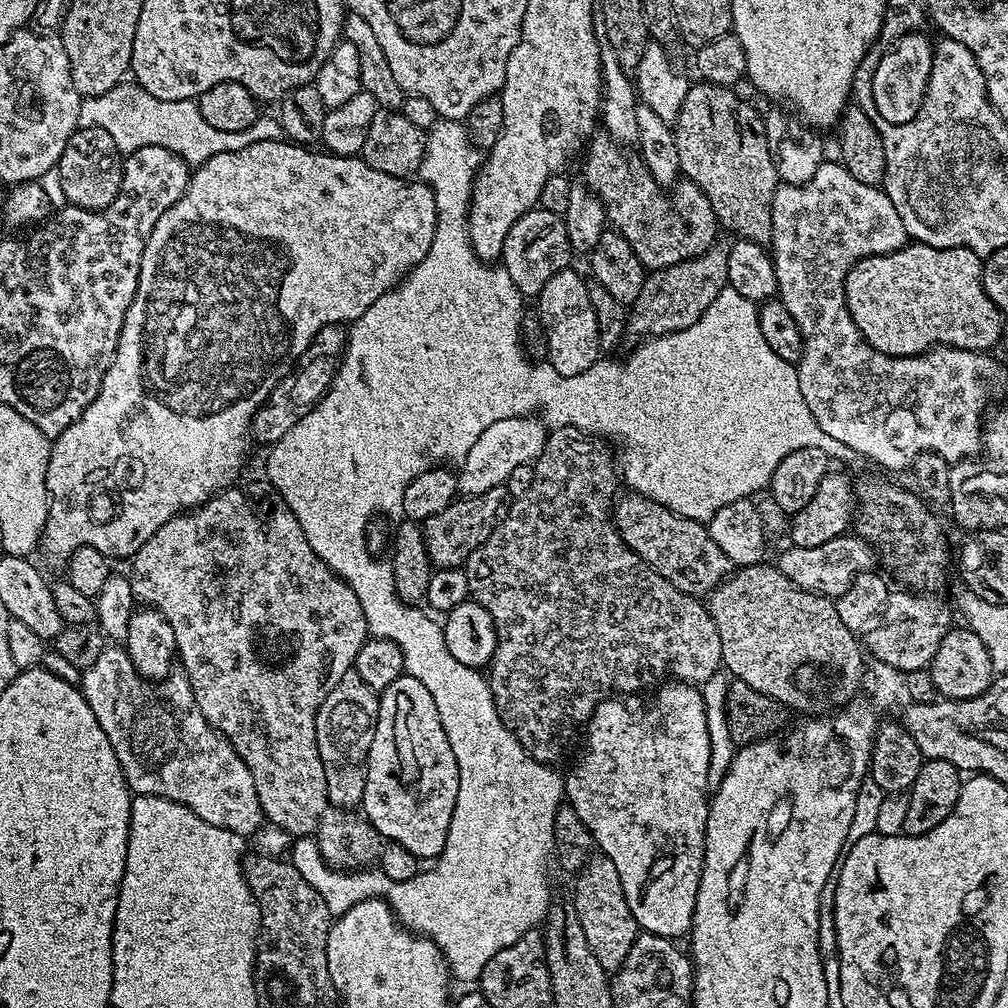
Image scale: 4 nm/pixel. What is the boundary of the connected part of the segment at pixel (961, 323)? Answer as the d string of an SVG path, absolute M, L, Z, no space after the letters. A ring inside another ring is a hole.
M909 242L903 248L899 248L893 252L878 254L877 256L867 256L859 260L846 274L844 293L846 294L846 306L850 310L850 318L854 318L854 326L858 326L858 330L864 336L865 342L870 346L874 346L874 350L878 350L882 354L917 356L923 352L929 352L931 348L941 346L965 348L971 352L988 352L999 342L1000 335L1004 332L1005 317L996 309L994 302L990 302L990 298L982 286L982 258L977 252L969 248L935 248L929 244Z

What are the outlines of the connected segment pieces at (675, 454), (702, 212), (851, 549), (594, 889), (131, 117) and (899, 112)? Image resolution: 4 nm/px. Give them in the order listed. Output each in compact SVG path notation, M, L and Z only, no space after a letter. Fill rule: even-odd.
M437 119L435 126L427 129L426 135L428 141L418 176L423 183L432 189L432 197L436 203L436 233L430 242L430 250L426 254L426 258L422 258L422 262L418 262L412 267L412 271L405 279L386 294L382 294L382 298L378 298L378 302L374 302L374 306L367 308L360 319L347 329L348 349L344 351L344 361L340 364L340 369L336 371L334 382L328 387L325 396L313 406L310 414L306 414L306 418L302 418L298 422L298 426L294 426L286 434L282 434L282 438L277 444L271 445L269 452L272 453L268 456L266 479L268 483L275 486L278 494L282 494L282 498L286 502L286 506L290 506L294 518L298 518L314 554L318 554L318 558L322 558L322 562L326 562L328 569L345 580L350 586L350 590L354 590L354 594L358 594L358 602L362 602L362 614L366 614L369 633L375 638L393 640L398 646L398 650L402 650L405 673L418 678L418 682L422 682L422 686L426 686L426 690L430 690L430 698L434 698L434 706L438 706L438 714L442 718L442 730L446 730L446 738L450 738L450 750L454 750L454 762L458 762L458 802L454 806L454 818L450 818L446 846L442 850L442 854L436 857L434 863L421 870L414 879L406 882L394 882L378 870L341 870L325 862L316 845L315 836L298 836L291 841L290 863L294 866L294 870L298 870L298 874L302 874L302 878L306 878L306 882L310 882L310 886L314 886L314 890L322 897L322 902L326 902L326 910L330 910L333 918L346 914L346 910L350 910L350 906L358 906L358 902L363 900L387 900L397 920L408 931L427 936L428 939L434 941L440 953L444 955L449 973L455 979L457 976L460 980L476 982L479 981L482 970L486 970L486 962L490 962L490 958L494 958L494 954L498 954L498 950L514 946L514 942L518 942L518 938L522 938L522 934L533 931L543 921L545 914L548 913L549 905L553 903L552 888L548 885L548 860L550 864L554 856L552 850L554 814L566 800L565 777L559 776L554 770L555 767L541 764L540 761L533 758L520 744L520 739L504 725L496 709L496 703L492 697L492 687L489 686L485 673L470 666L462 666L462 662L458 662L458 658L454 658L454 654L450 654L450 650L446 650L443 627L437 621L435 624L431 620L433 617L423 607L410 606L398 598L398 594L394 590L394 574L391 563L387 559L379 560L380 556L374 554L368 546L367 535L370 525L373 523L371 521L372 515L375 512L400 510L406 488L414 478L418 478L423 472L430 471L431 468L447 465L450 462L447 460L453 460L453 462L463 460L466 454L470 454L470 446L474 446L474 442L478 442L478 438L482 438L482 433L489 426L494 426L494 422L502 422L502 418L533 415L537 411L536 407L541 408L539 411L542 413L542 419L549 429L577 428L579 432L586 432L597 438L609 436L610 439L625 444L624 453L620 456L620 464L618 460L618 472L623 483L625 480L632 487L629 489L635 495L650 498L654 502L666 506L674 514L701 522L711 520L714 514L718 514L718 510L722 506L735 500L755 497L754 494L759 488L767 489L772 483L774 470L778 470L778 462L782 462L782 458L786 458L786 454L794 454L794 450L818 446L833 461L841 460L844 464L861 463L862 457L854 450L850 450L850 446L842 446L842 442L838 442L838 438L830 438L830 434L826 434L826 430L822 430L822 426L818 426L814 414L810 414L810 406L806 406L806 398L802 398L802 386L798 386L798 374L796 373L797 365L778 358L778 354L774 354L774 350L770 350L766 338L762 338L762 329L758 326L757 301L742 298L742 294L738 294L738 290L733 288L722 289L718 298L714 298L714 302L710 302L710 306L704 311L702 318L698 318L698 322L694 322L694 326L686 326L686 330L667 332L664 336L653 336L637 343L640 345L625 358L624 364L611 364L607 358L604 358L594 366L590 366L590 370L586 370L582 374L563 376L558 374L558 370L554 370L552 364L537 362L535 359L529 358L522 351L520 338L520 320L526 311L526 305L524 305L526 297L520 293L518 286L514 286L514 282L510 282L510 274L503 266L497 266L495 263L485 262L476 257L476 251L472 249L472 239L468 236L468 205L472 202L472 185L476 183L476 173L479 172L482 163L481 149L477 148L475 142L468 137L467 127L459 120Z
M603 130L597 131L595 135L593 135L592 139L588 141L586 145L586 151L583 153L583 156L584 156L584 176L582 176L583 183L587 184L588 187L591 188L593 192L595 192L596 196L604 203L604 212L605 214L608 215L609 225L611 225L611 227L615 229L615 231L620 232L622 236L626 238L626 242L630 242L630 250L634 250L634 254L638 254L638 262L642 262L642 266L644 267L645 270L651 269L653 267L653 264L655 264L656 268L665 268L666 266L674 266L675 264L677 264L678 262L682 262L683 260L693 260L694 257L700 256L703 252L706 251L707 248L713 247L713 245L717 243L716 232L718 233L718 221L716 215L714 214L714 206L710 206L710 198L706 198L706 194L702 194L702 190L698 190L698 186L694 182L690 182L689 180L687 180L687 178L681 179L679 183L677 183L675 187L673 187L671 191L669 191L673 192L670 193L669 196L667 196L667 194L664 193L667 191L665 191L662 185L658 181L656 181L656 179L650 174L650 170L647 168L646 165L644 165L644 161L640 159L639 155L637 155L635 151L629 150L627 147L625 147L625 145L616 143L616 141L613 140L612 137L609 136L608 133ZM652 224L656 224L656 262L654 262L653 264L652 264Z
M845 534L838 538L830 538L830 542L822 542L822 546L788 546L781 554L780 560L778 559L778 567L782 574L786 574L786 578L790 578L790 582L794 582L794 586L807 592L816 592L819 596L835 598L850 590L858 574L873 567L872 554L874 556L874 548L868 540L855 534Z
M593 854L584 863L575 880L574 903L578 910L578 922L582 922L582 931L586 934L586 942L590 950L594 950L594 958L602 962L604 971L615 973L622 962L626 962L626 954L630 954L630 946L634 946L638 935L636 919L634 914L630 914L626 894L622 894L622 878L618 878L618 869L610 858L603 854Z
M121 82L106 94L81 99L80 124L106 130L122 154L142 146L162 146L178 154L190 166L205 164L214 154L237 152L254 142L278 140L284 136L279 119L275 115L264 114L257 115L246 130L214 130L214 126L202 118L202 110L196 100L159 100L135 82Z
M923 31L908 32L893 40L890 47L881 55L874 68L872 93L878 105L878 114L891 124L905 124L916 117L920 104L924 100L924 91L932 69L933 41L924 37Z

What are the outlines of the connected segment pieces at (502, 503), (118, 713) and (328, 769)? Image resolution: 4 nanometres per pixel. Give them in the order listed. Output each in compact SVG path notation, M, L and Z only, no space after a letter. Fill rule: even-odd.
M507 487L486 490L486 494L457 498L441 513L423 522L424 541L436 568L458 568L468 563L470 554L478 550L490 538L490 534L508 513L510 497Z
M106 646L102 654L98 654L98 662L83 669L79 687L90 710L94 710L94 718L98 718L98 726L106 730L106 738L110 738L110 746L114 746L114 754L133 793L164 796L184 804L204 822L228 828L245 838L255 837L261 831L265 823L264 811L258 802L254 778L231 742L210 726L198 708L194 690L183 671L173 671L165 680L144 680L134 670L134 662L130 662L123 647Z
M355 670L342 674L342 682L326 694L326 702L316 715L316 741L318 754L326 774L326 790L332 807L352 810L364 799L366 774L368 773L368 751L374 742L374 730L378 722L380 697L377 692Z

